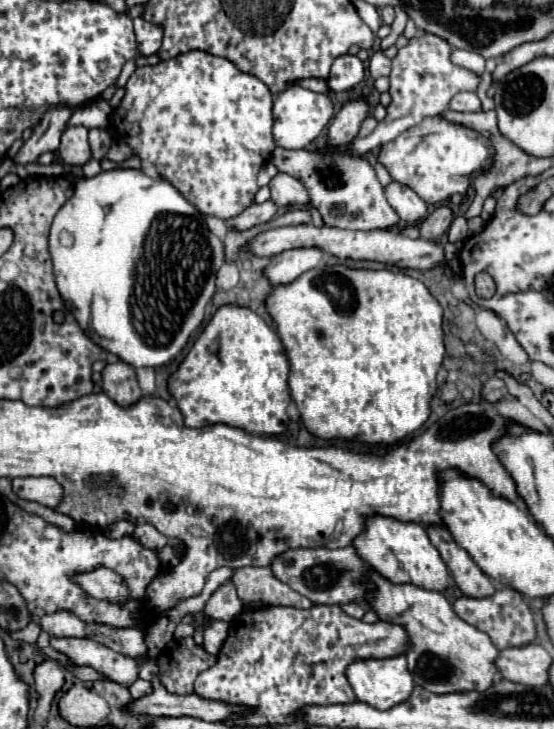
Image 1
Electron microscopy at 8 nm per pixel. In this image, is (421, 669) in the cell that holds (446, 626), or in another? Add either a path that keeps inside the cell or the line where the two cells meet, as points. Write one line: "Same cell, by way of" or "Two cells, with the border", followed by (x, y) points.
Same cell, by way of (444, 655)

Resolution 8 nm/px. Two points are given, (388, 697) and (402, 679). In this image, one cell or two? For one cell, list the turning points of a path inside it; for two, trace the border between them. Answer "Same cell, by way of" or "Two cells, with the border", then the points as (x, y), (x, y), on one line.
Same cell, by way of (395, 688)

